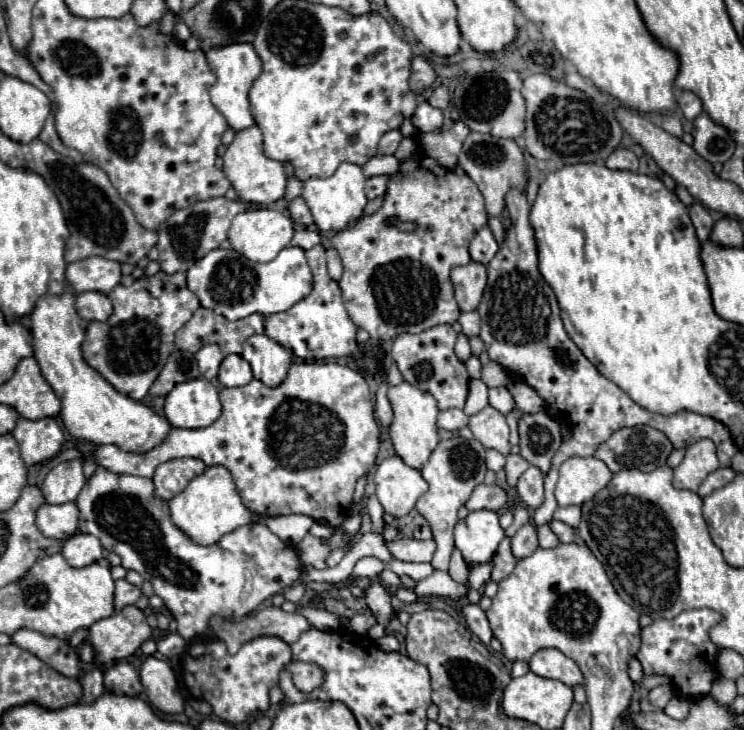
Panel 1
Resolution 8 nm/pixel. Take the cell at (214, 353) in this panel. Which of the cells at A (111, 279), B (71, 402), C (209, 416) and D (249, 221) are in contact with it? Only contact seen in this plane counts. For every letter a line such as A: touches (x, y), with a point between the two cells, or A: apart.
A: apart
B: apart
C: touches (208, 380)
D: apart

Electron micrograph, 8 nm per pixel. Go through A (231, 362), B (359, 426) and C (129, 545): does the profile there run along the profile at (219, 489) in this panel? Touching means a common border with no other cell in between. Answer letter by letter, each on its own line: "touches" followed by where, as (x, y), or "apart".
A: apart
B: touches (234, 484)
C: touches (192, 540)

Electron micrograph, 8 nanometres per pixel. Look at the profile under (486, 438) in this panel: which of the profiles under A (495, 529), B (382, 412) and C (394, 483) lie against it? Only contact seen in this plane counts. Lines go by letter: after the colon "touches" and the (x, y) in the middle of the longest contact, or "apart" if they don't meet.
A: apart
B: apart
C: apart

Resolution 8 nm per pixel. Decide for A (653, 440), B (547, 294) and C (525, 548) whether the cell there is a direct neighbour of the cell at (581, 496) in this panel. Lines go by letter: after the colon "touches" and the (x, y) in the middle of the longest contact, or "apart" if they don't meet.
A: touches (604, 464)
B: touches (558, 471)
C: apart

